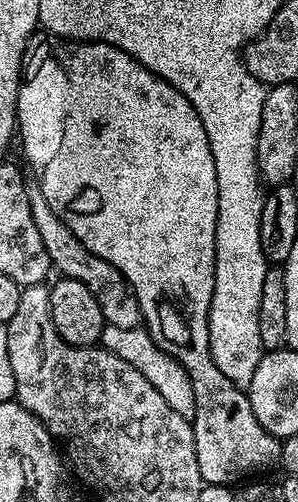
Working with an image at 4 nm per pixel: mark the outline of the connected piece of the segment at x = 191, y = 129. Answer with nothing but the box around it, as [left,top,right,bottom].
[16,35,282,486]

